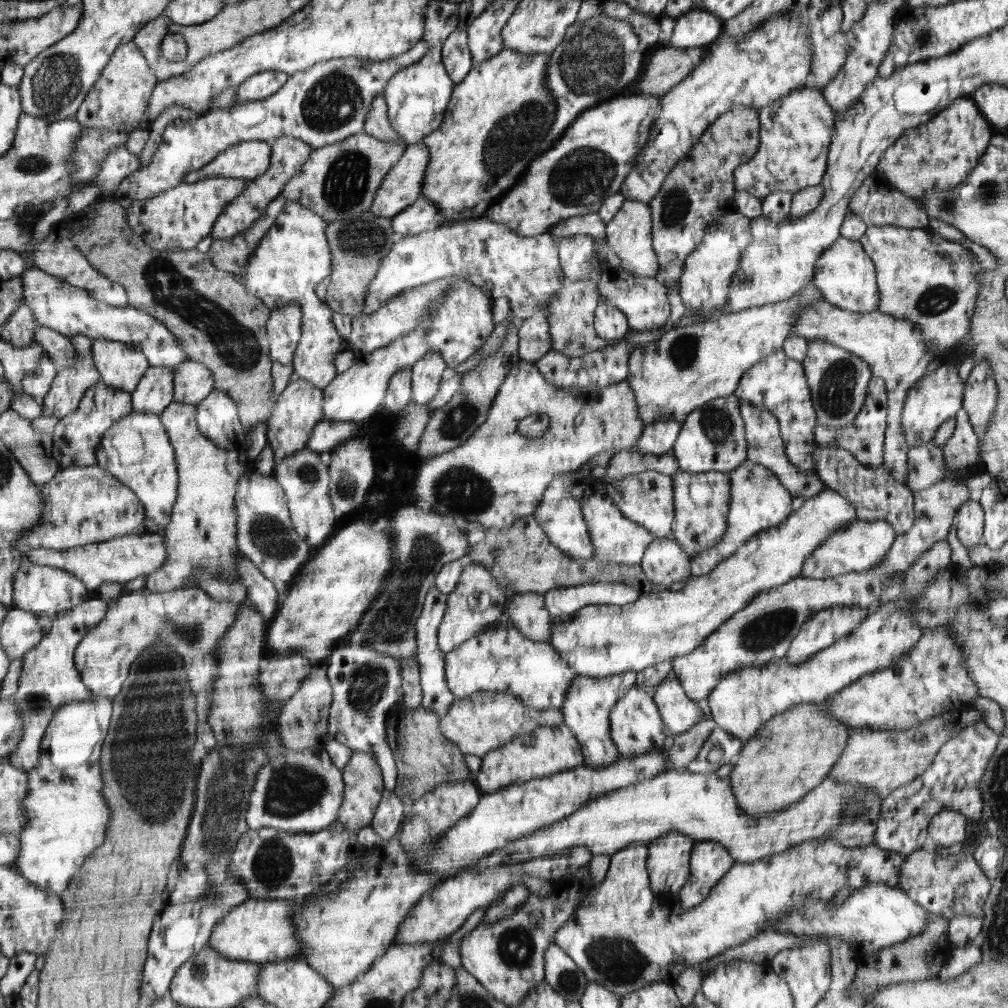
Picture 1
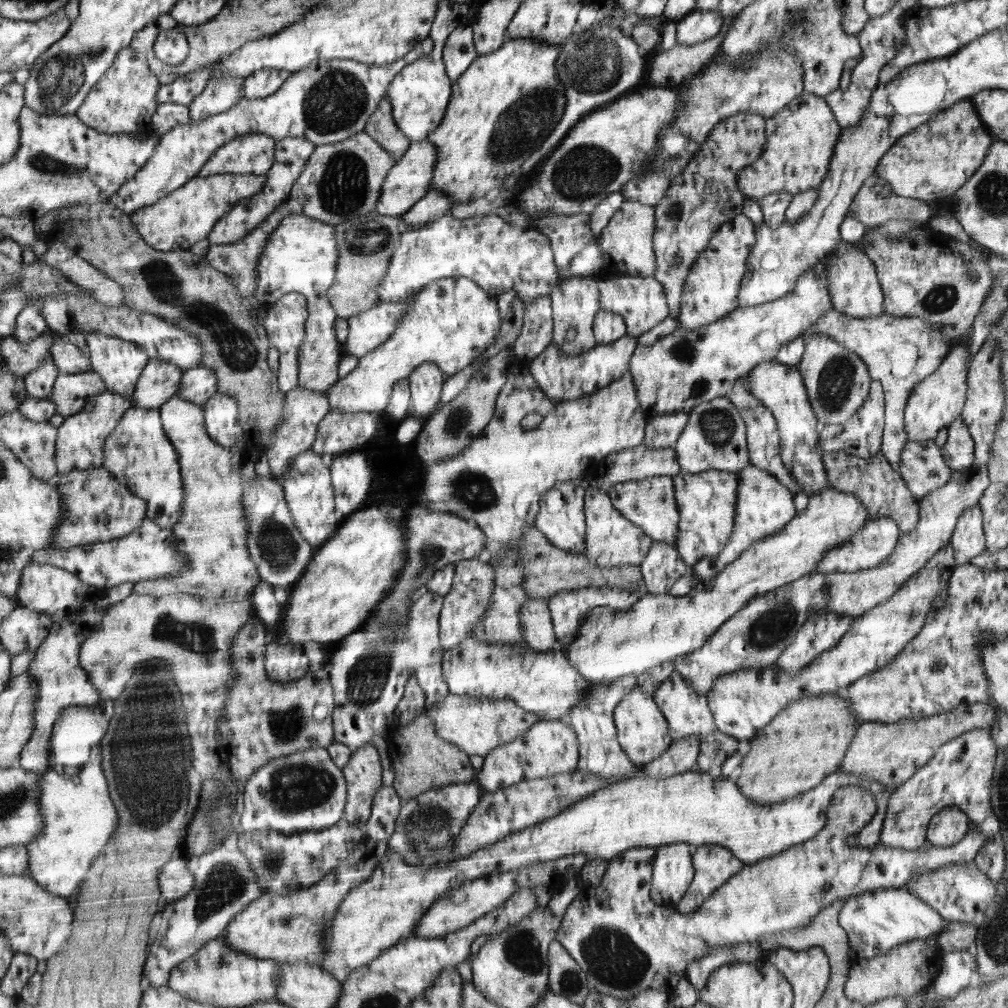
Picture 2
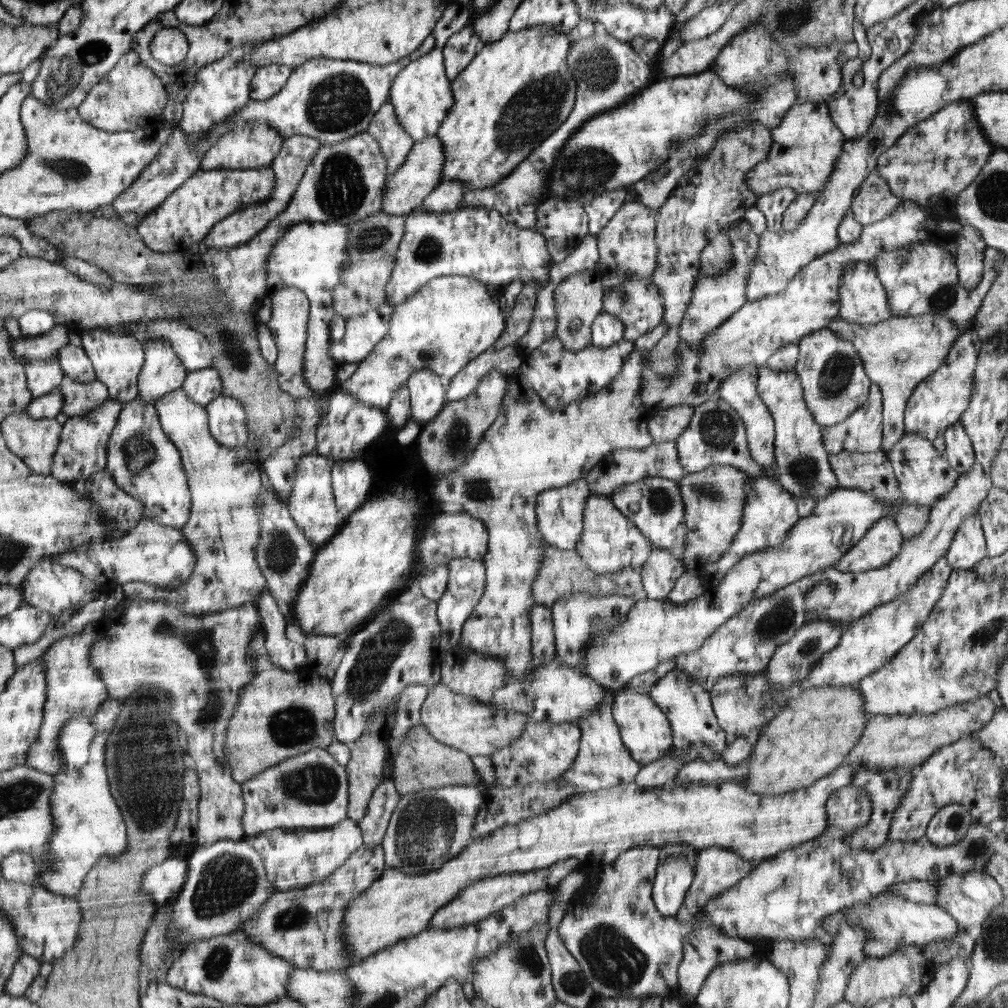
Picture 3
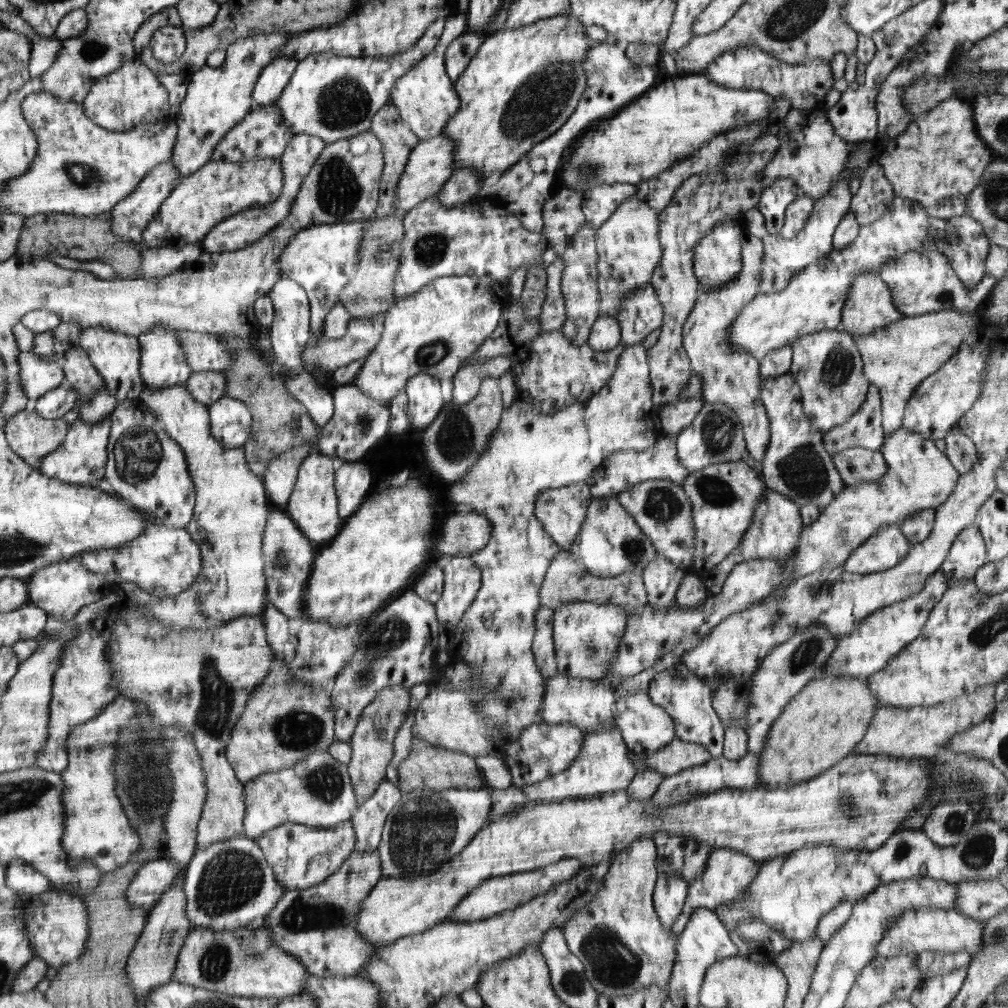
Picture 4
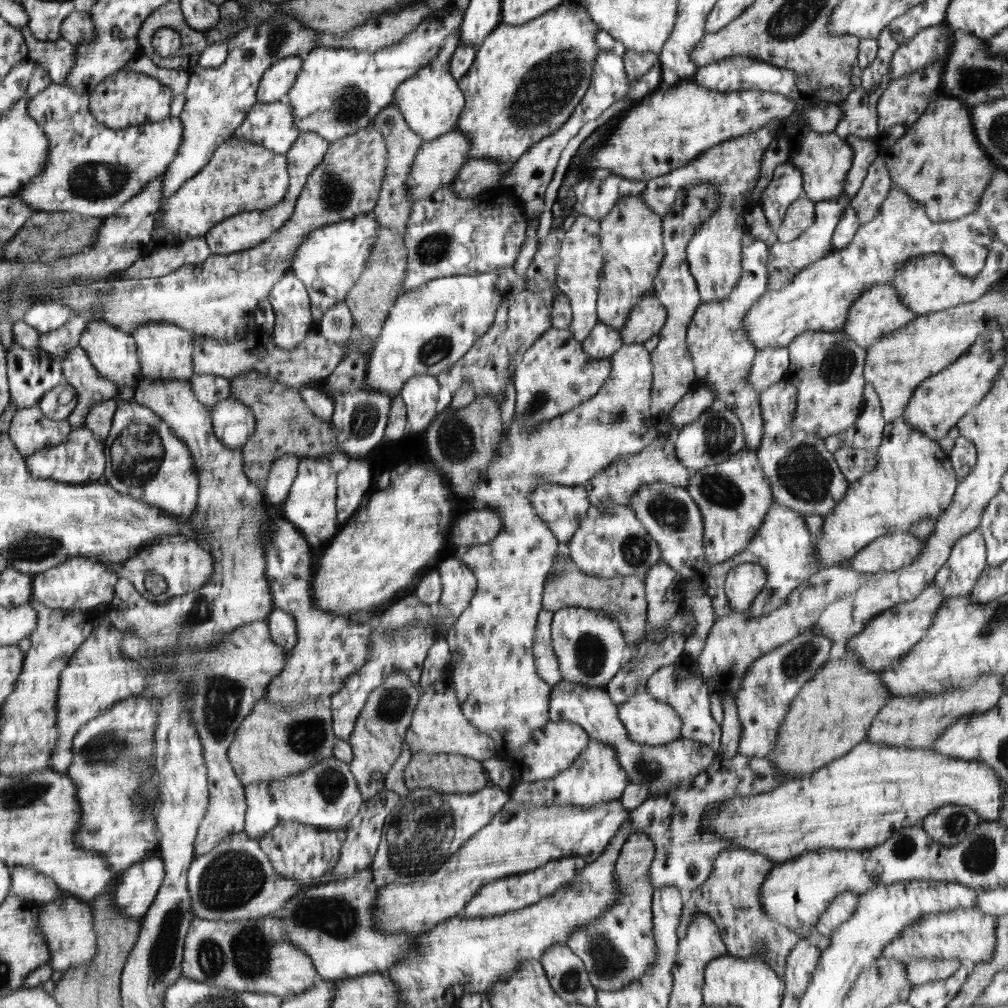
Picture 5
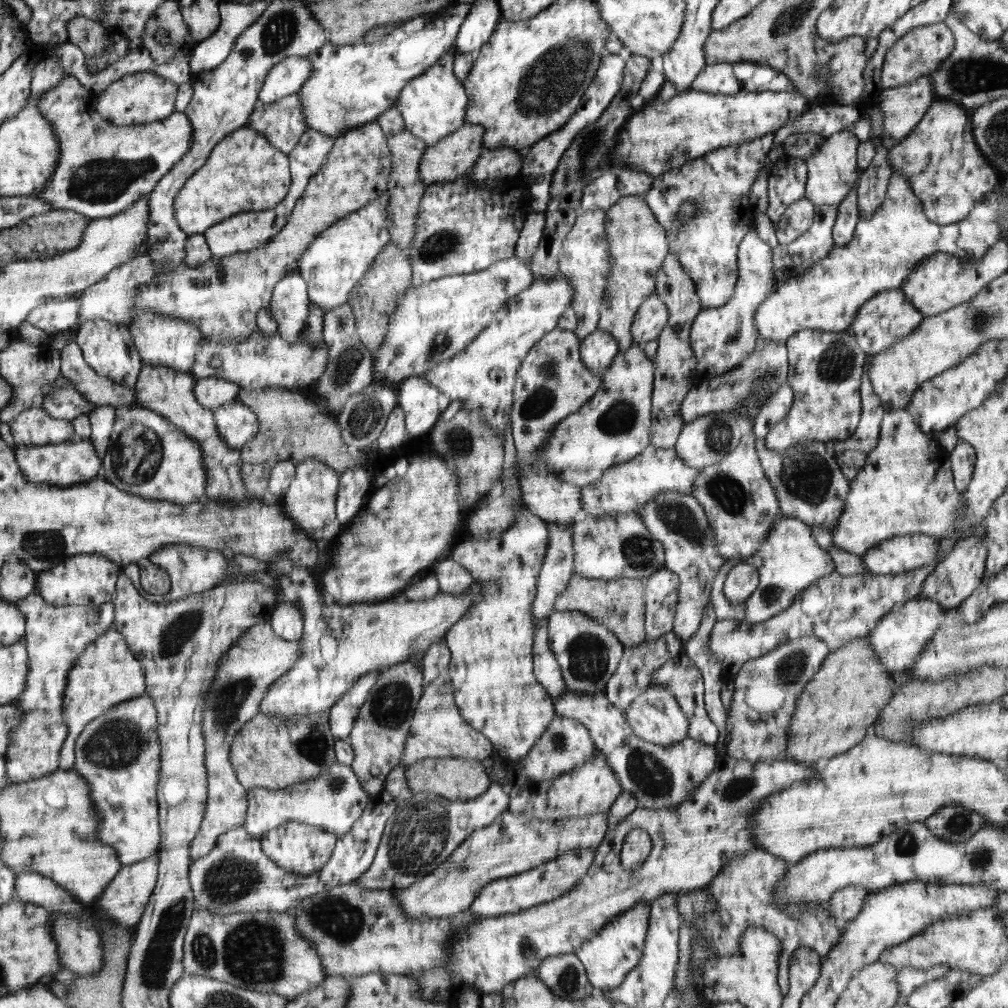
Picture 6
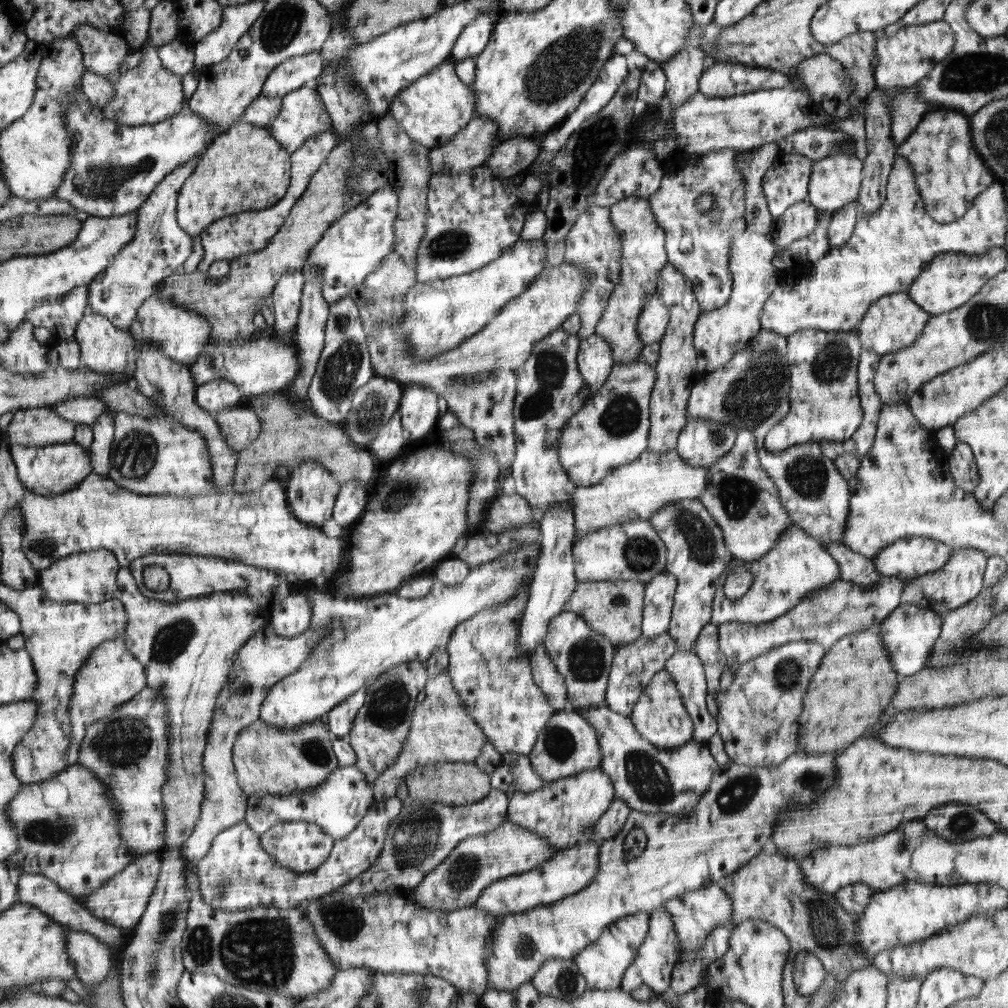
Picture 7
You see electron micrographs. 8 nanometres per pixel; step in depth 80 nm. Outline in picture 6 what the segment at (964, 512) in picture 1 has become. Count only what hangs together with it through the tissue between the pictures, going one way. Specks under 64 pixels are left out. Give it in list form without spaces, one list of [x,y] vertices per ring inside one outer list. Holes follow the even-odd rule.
[[[972,536],[963,540],[957,540],[949,548],[949,552],[937,563],[933,570],[924,578],[918,598],[928,598],[936,602],[942,610],[960,606],[977,588],[977,585],[984,577],[984,568],[986,561],[986,546],[983,541]]]

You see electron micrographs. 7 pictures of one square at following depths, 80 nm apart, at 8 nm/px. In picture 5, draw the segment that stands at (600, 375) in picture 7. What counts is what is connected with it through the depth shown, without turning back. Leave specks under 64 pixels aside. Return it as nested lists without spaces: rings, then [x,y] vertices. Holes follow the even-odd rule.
[[[599,322],[580,342],[582,351],[588,358],[610,358],[621,345],[619,332]]]

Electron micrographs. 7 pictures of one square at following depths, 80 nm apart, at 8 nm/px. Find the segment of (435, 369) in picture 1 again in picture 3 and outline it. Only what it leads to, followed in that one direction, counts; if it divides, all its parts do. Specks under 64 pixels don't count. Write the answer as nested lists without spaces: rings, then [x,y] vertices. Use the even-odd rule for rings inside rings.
[[[425,368],[413,373],[404,382],[408,390],[411,416],[419,426],[431,421],[443,407],[441,381]]]

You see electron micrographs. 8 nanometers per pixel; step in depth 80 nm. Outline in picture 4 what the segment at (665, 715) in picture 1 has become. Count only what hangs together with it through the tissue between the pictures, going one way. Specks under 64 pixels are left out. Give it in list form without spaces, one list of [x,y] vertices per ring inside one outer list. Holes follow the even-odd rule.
[[[679,664],[676,668],[659,672],[649,682],[647,694],[650,702],[661,706],[673,719],[675,739],[681,742],[701,744],[710,752],[711,757],[722,754],[724,728],[711,706],[712,690],[705,686],[699,678],[686,672]]]

